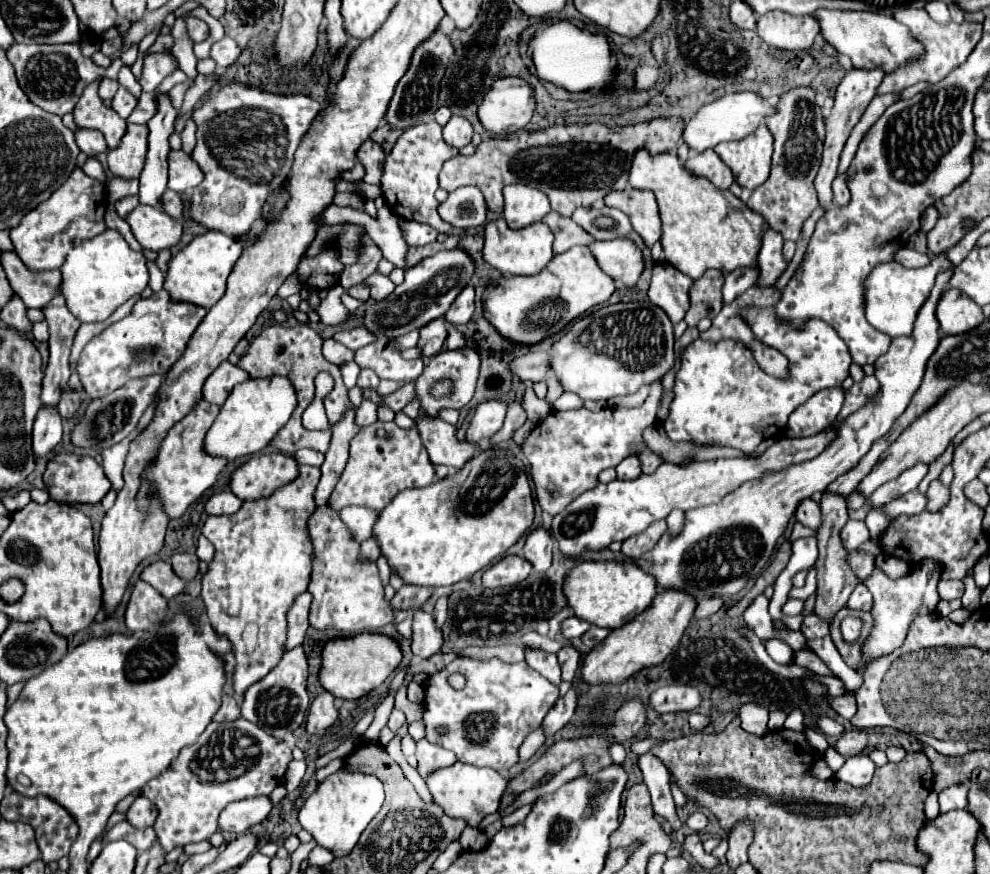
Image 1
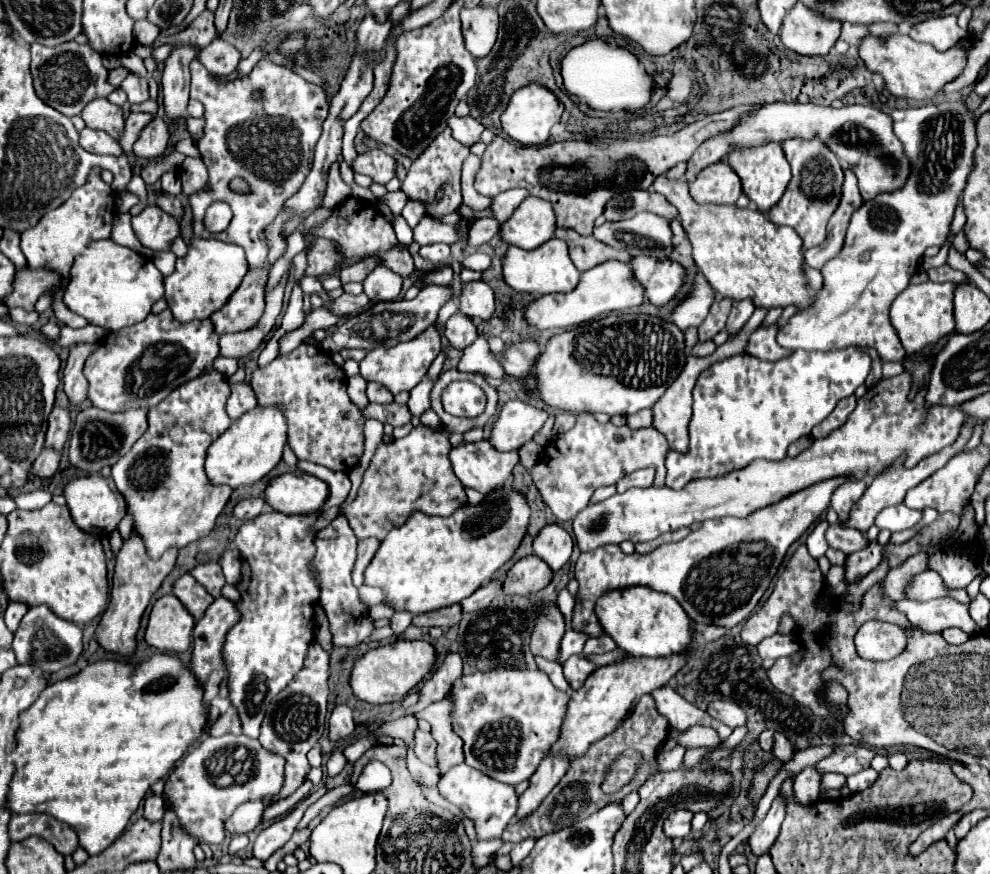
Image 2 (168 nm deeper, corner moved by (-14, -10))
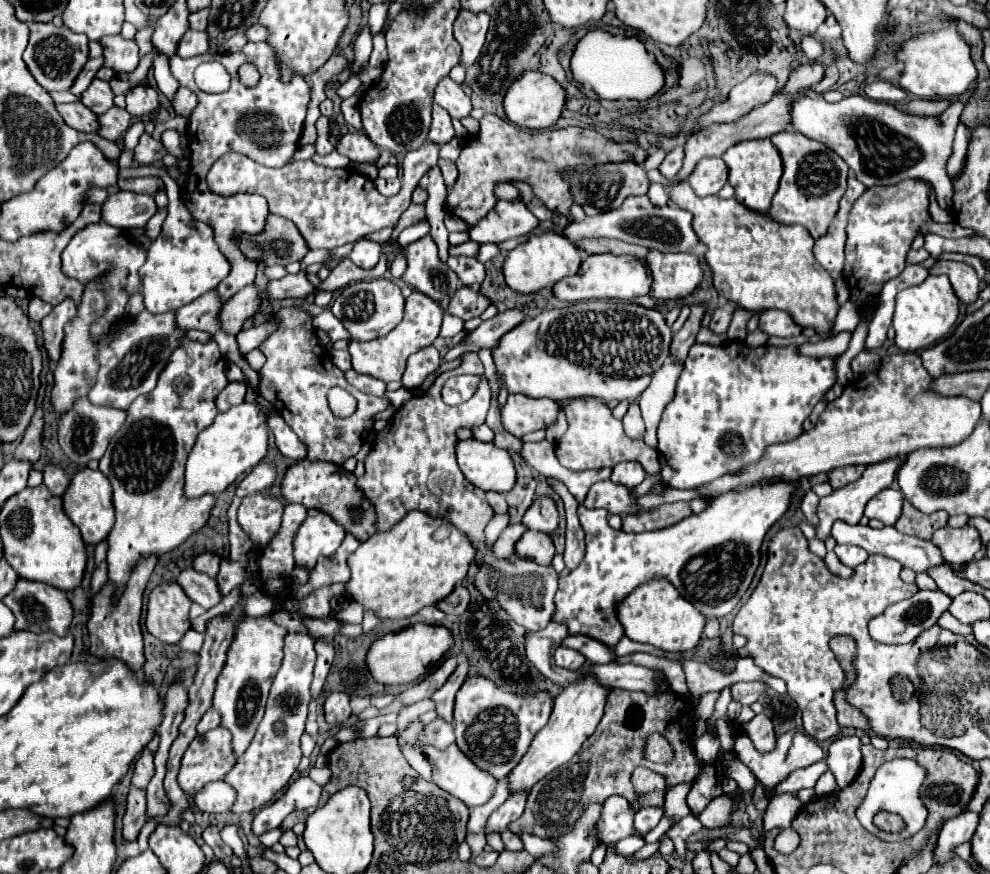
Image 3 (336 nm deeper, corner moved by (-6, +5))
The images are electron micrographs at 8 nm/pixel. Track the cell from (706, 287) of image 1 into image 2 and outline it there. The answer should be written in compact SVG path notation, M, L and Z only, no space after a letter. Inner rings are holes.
M722 298L718 302L712 304L710 308L710 314L706 316L706 320L698 326L698 336L700 340L712 340L724 326L726 326L726 320L728 320L728 312L732 310L732 304L734 300L728 300L728 298Z

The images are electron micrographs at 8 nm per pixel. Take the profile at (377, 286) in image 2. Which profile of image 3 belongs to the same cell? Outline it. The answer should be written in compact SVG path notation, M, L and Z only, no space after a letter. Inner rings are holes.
M362 237L362 239L358 239L354 243L354 249L352 249L352 253L348 257L352 259L354 265L364 267L364 269L372 269L380 259L380 243Z

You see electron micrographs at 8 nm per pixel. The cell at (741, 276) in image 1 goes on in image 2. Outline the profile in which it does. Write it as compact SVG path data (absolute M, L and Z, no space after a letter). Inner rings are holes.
M740 300L740 302L736 302L734 308L732 308L732 312L730 312L730 316L728 316L726 330L728 330L730 334L740 332L740 328L742 328L742 326L748 322L748 318L752 316L754 308L756 308L756 306L754 306L750 300Z

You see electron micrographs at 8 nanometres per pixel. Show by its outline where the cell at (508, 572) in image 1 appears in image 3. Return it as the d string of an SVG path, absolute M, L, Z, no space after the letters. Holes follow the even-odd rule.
M526 531L516 543L516 553L524 559L532 559L538 565L550 565L554 557L554 543L548 533Z

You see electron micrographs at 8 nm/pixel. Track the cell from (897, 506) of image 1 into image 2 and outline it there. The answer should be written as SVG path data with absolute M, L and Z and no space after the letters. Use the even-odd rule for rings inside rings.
M896 504L896 506L884 508L876 516L876 526L880 530L886 528L890 532L902 532L902 530L914 528L920 520L922 520L922 512L920 510L912 510L906 504Z

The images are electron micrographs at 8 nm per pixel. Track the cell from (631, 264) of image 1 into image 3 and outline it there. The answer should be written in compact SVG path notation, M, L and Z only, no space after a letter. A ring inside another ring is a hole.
M650 251L646 257L654 285L652 297L660 301L684 299L692 295L704 277L700 259L692 253L660 253Z

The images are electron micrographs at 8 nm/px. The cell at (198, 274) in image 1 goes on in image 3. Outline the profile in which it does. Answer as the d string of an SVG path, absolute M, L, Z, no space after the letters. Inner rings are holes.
M138 165L128 169L120 169L119 179L131 177L158 177L164 181L166 193L168 193L168 217L162 225L162 233L158 239L150 245L148 249L148 259L142 265L142 295L144 295L144 307L146 311L158 315L166 311L176 311L186 303L196 301L200 295L206 291L214 289L222 279L228 277L230 273L230 263L226 257L220 253L214 233L206 223L196 221L184 201L182 201L182 191L176 185L176 181L170 177L166 167L156 167L156 165Z

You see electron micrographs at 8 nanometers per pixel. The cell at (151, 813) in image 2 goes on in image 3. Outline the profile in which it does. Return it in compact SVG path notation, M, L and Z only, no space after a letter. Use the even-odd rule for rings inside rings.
M142 751L142 755L138 757L136 765L134 765L134 777L132 777L132 785L146 789L152 775L154 775L154 755L150 751Z

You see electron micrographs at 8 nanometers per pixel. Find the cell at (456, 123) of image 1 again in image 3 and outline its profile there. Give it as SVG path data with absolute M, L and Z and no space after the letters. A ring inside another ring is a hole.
M444 77L440 81L440 85L436 85L434 101L438 105L442 105L450 113L450 117L454 117L454 119L462 119L462 117L470 115L470 111L472 111L470 97L464 93L462 85L452 81L450 77Z

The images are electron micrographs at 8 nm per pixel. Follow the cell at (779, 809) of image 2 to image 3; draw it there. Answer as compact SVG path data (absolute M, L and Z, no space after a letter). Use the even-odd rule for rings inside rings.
M796 731L796 733L784 733L782 737L778 737L778 745L776 745L776 749L770 751L770 753L756 753L756 749L754 749L754 745L752 745L752 741L750 741L748 737L736 735L734 753L736 753L738 759L756 775L756 779L758 779L764 787L768 787L768 789L772 789L774 785L778 785L778 783L780 783L782 779L786 779L792 771L796 771L796 769L800 769L800 767L808 767L808 765L812 765L812 763L816 763L816 761L820 761L820 759L826 757L826 753L820 749L820 745L818 745L814 739L808 737L806 733L800 733L800 731Z

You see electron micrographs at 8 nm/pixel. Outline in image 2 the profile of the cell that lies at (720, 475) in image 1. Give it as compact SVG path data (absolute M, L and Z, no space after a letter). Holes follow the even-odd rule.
M902 372L888 380L882 378L876 386L868 388L866 396L858 400L858 406L854 408L852 416L848 416L844 426L832 432L832 436L814 440L814 444L796 458L774 462L754 460L752 464L748 464L748 468L728 472L728 476L718 476L716 480L692 480L692 484L688 484L688 488L684 490L672 490L668 486L630 488L624 494L614 494L608 500L590 504L572 522L576 544L580 552L590 552L604 544L620 544L624 540L630 540L634 544L648 542L658 538L660 534L674 532L682 526L690 526L694 522L704 522L710 518L744 518L758 508L776 504L784 496L826 478L852 476L860 480L866 474L876 476L902 454L906 454L904 466L912 468L924 456L930 456L944 446L954 444L966 416L958 408L946 406L934 406L926 410L926 392L920 392L920 396L910 402L910 384L912 382L908 372Z

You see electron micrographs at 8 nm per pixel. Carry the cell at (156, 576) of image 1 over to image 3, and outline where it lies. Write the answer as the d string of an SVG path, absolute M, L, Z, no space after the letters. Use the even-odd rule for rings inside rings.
M184 569L178 575L178 585L184 587L184 593L204 609L210 609L222 601L222 593L216 585L216 579L194 569Z

